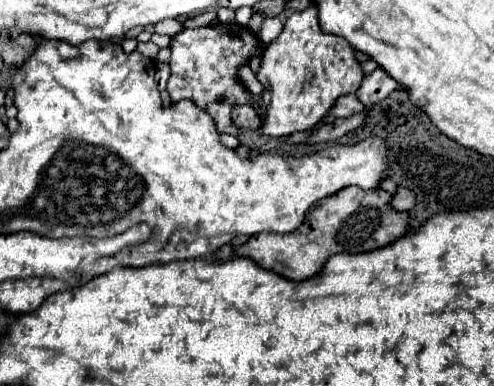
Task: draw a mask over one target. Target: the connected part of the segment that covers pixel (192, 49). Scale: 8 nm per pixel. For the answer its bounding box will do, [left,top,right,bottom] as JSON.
[167,24,259,136]

